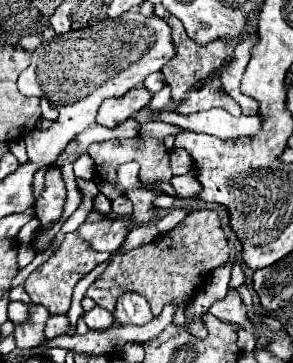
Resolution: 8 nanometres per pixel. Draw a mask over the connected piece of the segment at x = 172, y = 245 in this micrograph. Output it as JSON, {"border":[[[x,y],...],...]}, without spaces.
{"border":[[[191,211],[175,229],[171,229],[171,233],[127,253],[113,253],[107,269],[93,281],[85,295],[91,297],[97,307],[107,311],[115,309],[117,297],[125,291],[135,291],[147,297],[153,315],[159,315],[161,309],[171,303],[177,307],[173,323],[187,327],[197,339],[205,339],[207,331],[201,323],[201,315],[189,317],[185,309],[193,303],[199,287],[205,285],[205,279],[211,275],[211,271],[225,265],[227,261],[229,249],[227,239],[219,227],[219,215],[215,211]]]}

